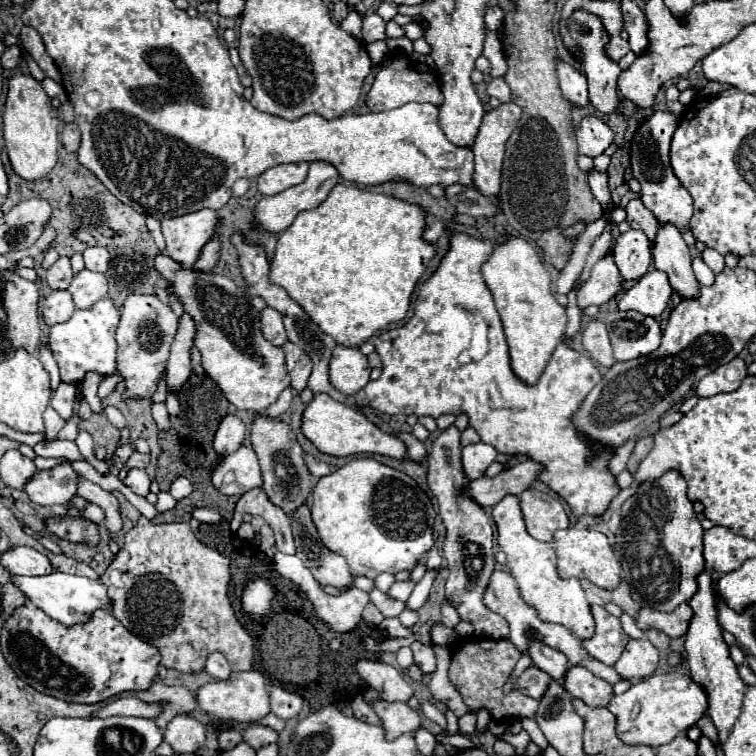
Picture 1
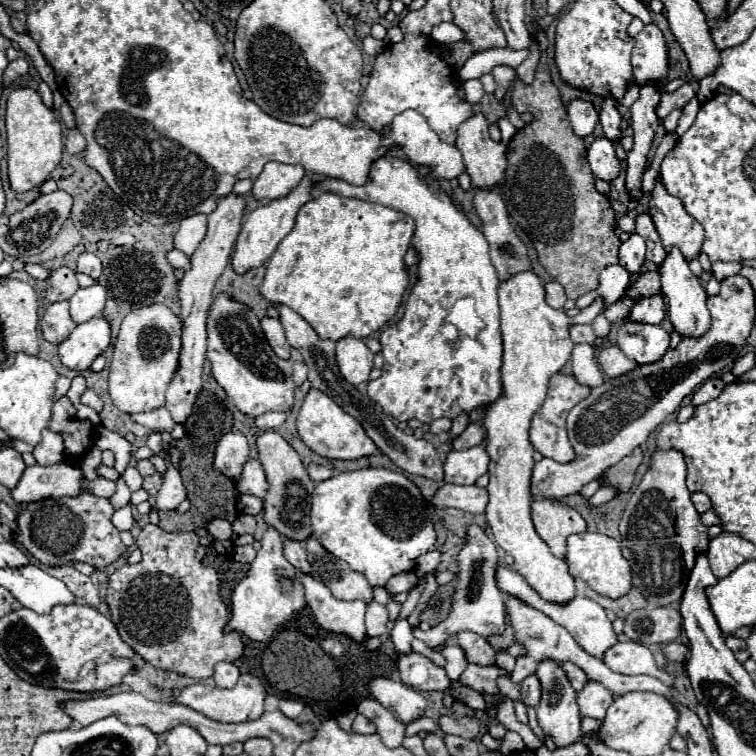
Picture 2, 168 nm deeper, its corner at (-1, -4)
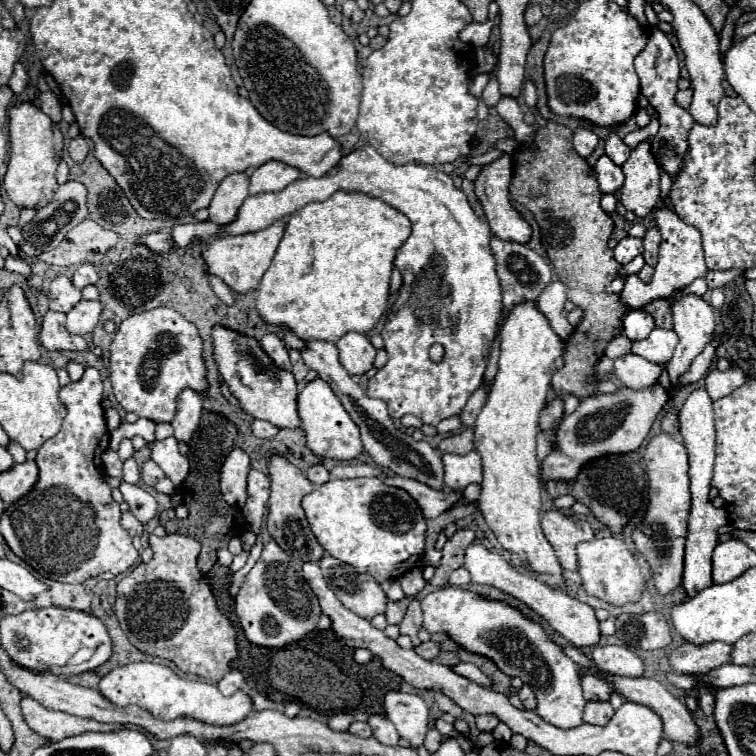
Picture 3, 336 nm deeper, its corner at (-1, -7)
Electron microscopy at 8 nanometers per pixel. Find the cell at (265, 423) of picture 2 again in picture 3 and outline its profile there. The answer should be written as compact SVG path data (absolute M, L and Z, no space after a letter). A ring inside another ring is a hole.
M254 420L254 422L252 422L252 432L254 432L254 436L258 436L258 438L274 438L274 436L278 434L278 428L272 426L272 424L266 422L266 420Z

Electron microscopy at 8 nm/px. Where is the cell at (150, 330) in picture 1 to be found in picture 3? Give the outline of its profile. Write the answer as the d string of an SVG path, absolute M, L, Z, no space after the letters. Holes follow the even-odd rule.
M154 308L126 318L112 340L110 380L118 404L152 422L172 422L176 398L184 388L204 394L208 390L206 364L198 328L172 308Z

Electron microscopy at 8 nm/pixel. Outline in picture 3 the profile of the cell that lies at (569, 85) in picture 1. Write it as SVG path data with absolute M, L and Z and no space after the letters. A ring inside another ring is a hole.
M580 128L580 130L574 132L574 150L576 150L582 158L588 158L588 156L594 152L596 144L598 144L598 136L596 136L592 130Z

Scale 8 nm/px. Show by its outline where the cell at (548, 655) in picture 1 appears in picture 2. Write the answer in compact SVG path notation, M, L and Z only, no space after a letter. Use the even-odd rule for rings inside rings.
M566 661L566 663L560 663L560 669L564 669L568 681L572 683L572 687L574 687L576 691L580 691L580 689L584 687L584 683L588 681L586 673L584 673L580 667L576 667L574 663L568 663L568 661Z

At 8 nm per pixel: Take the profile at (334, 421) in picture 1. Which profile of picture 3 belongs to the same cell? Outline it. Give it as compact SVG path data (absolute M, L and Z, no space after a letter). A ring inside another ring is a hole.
M316 378L304 386L304 390L298 394L298 416L302 420L302 430L308 440L308 448L324 458L334 460L352 460L362 452L360 442L360 430L344 410L338 396L332 392L328 382Z

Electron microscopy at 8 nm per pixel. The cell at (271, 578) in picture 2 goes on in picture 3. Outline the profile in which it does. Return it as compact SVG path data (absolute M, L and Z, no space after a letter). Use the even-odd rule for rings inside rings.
M270 542L264 546L260 560L248 572L246 582L236 596L236 614L250 642L268 648L282 648L314 632L322 610L316 594L304 580L302 564L294 562L276 542Z

